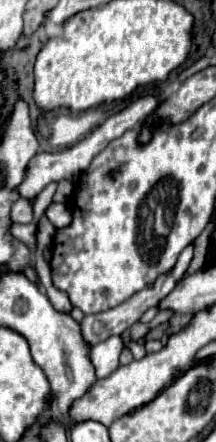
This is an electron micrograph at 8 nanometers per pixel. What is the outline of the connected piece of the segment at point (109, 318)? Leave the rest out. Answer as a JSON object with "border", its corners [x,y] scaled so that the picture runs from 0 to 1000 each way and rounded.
{"border":[[[898,550],[870,554],[870,563],[852,563],[852,572],[833,572],[815,600],[796,604],[796,618],[759,618],[759,627],[722,627],[722,636],[713,636],[704,645],[685,645],[685,649],[667,649],[657,658],[620,663],[593,681],[574,681],[565,690],[546,690],[546,695],[528,695],[528,699],[500,699],[500,704],[472,704],[472,708],[444,708],[444,713],[398,713],[398,717],[380,722],[380,731],[370,731],[370,735],[380,735],[389,771],[444,781],[444,776],[463,776],[463,771],[481,771],[481,767],[500,767],[500,762],[519,762],[519,758],[565,758],[583,744],[602,744],[694,695],[713,695],[741,676],[759,676],[759,672],[815,649],[815,640],[824,640],[824,636],[852,627],[852,618],[870,613],[889,586],[898,586]]]}

